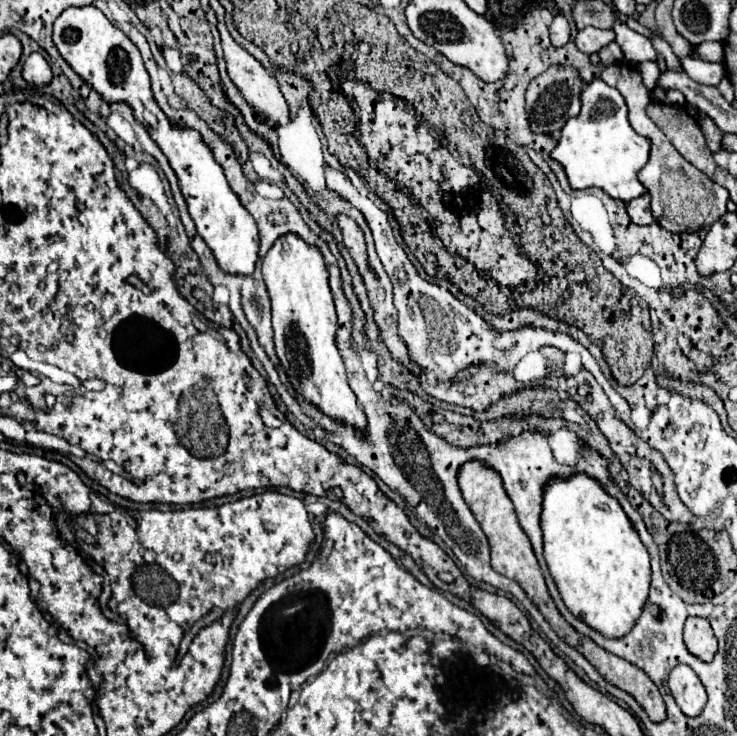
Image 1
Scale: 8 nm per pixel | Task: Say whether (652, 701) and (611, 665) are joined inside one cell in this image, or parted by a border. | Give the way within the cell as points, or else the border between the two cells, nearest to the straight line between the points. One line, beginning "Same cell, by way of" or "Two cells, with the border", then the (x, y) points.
Same cell, by way of (634, 683)

